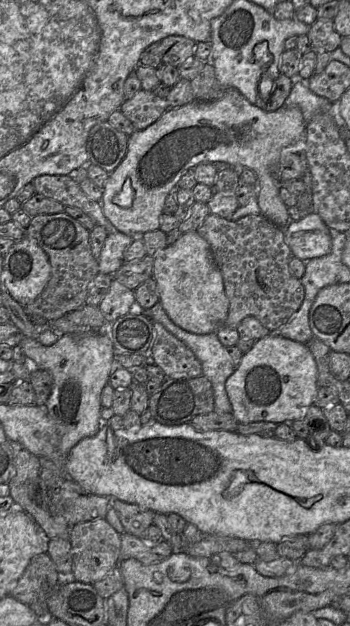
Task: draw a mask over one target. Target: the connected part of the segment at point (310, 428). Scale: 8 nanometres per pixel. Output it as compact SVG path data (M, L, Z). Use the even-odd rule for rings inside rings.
M311 405L299 420L293 421L291 427L297 438L309 442L313 449L321 448L330 431L330 425L322 408Z

